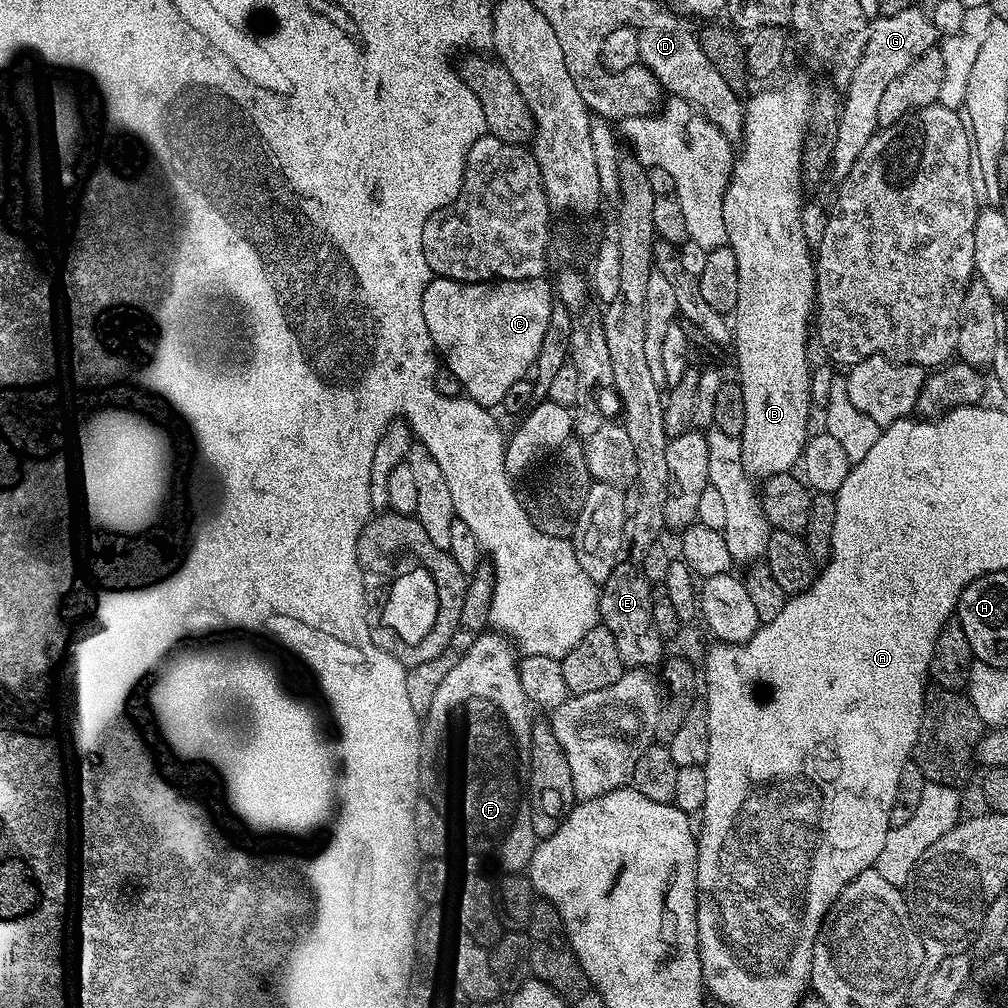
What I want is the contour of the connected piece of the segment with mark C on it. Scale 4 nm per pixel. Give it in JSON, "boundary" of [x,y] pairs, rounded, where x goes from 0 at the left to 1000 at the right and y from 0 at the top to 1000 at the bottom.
{"boundary":[[[441,274],[426,277],[423,292],[417,293],[417,313],[423,317],[423,327],[427,327],[427,335],[439,364],[441,361],[452,372],[463,396],[485,407],[491,406],[491,401],[492,404],[499,402],[502,387],[525,372],[550,307],[550,286],[542,279],[540,274],[525,278],[489,278],[478,282],[463,282]]]}

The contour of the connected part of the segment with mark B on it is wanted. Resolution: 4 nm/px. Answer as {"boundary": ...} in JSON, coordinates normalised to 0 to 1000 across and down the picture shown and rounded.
{"boundary":[[[786,75],[779,81],[775,87],[762,87],[759,91],[754,91],[746,100],[740,103],[738,108],[738,129],[737,136],[733,140],[732,150],[728,155],[728,162],[726,164],[726,175],[722,179],[720,185],[720,192],[718,193],[718,199],[716,200],[716,220],[718,221],[718,233],[720,235],[721,245],[728,248],[728,256],[732,256],[732,300],[728,307],[728,314],[730,313],[730,319],[728,317],[728,348],[730,347],[730,365],[734,368],[732,373],[732,380],[735,383],[736,393],[739,395],[739,425],[736,427],[732,434],[734,441],[736,442],[736,458],[738,459],[738,465],[742,467],[743,472],[747,474],[761,474],[768,470],[776,470],[777,468],[786,468],[787,465],[793,461],[794,454],[798,450],[798,440],[801,438],[804,426],[802,426],[802,408],[806,405],[806,369],[802,366],[802,325],[804,329],[804,318],[808,313],[808,303],[810,301],[810,264],[808,261],[808,250],[804,245],[802,246],[802,234],[798,231],[798,218],[794,215],[794,205],[798,202],[798,189],[800,189],[800,184],[798,182],[798,174],[796,173],[796,149],[798,148],[798,134],[800,133],[800,125],[802,124],[802,114],[804,113],[804,101],[806,100],[806,92],[808,90],[807,84],[802,84],[802,79],[798,75]]]}

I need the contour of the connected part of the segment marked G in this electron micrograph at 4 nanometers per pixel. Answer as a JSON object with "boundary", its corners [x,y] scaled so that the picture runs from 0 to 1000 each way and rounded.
{"boundary":[[[912,6],[894,10],[882,16],[870,15],[861,25],[859,48],[855,50],[855,58],[847,69],[847,77],[835,91],[835,106],[831,121],[831,139],[827,141],[827,151],[823,162],[823,175],[829,181],[843,173],[843,165],[851,161],[851,153],[863,141],[863,137],[871,130],[871,104],[879,85],[911,58],[919,50],[930,47],[931,33],[925,25],[924,15]]]}

